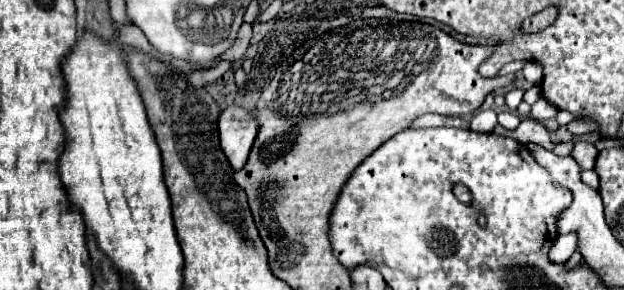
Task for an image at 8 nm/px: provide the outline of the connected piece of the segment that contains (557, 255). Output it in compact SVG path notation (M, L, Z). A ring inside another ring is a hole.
M571 234L557 236L553 248L549 250L549 262L555 262L555 264L567 262L575 252L575 248L577 248L577 238L571 238Z

